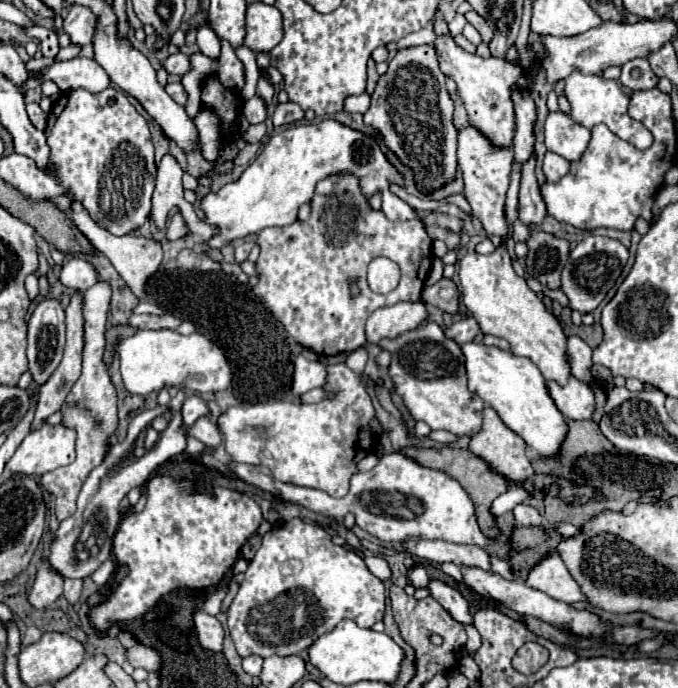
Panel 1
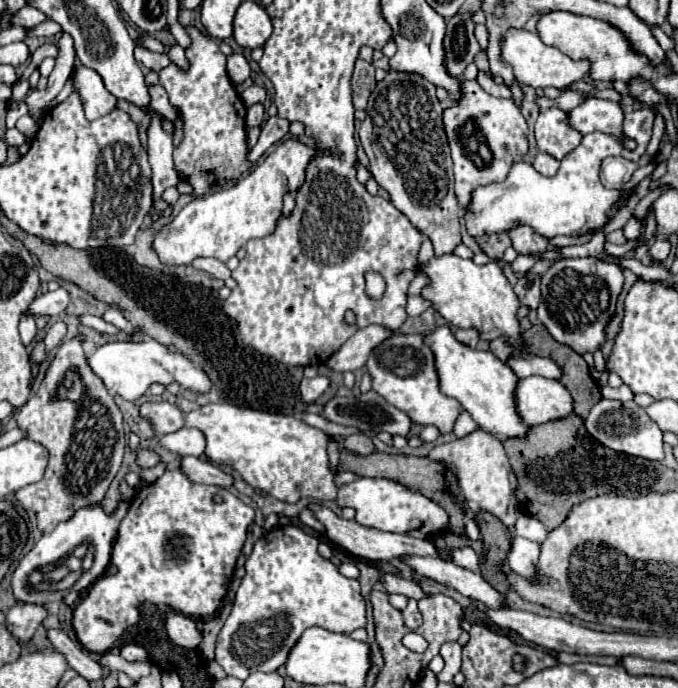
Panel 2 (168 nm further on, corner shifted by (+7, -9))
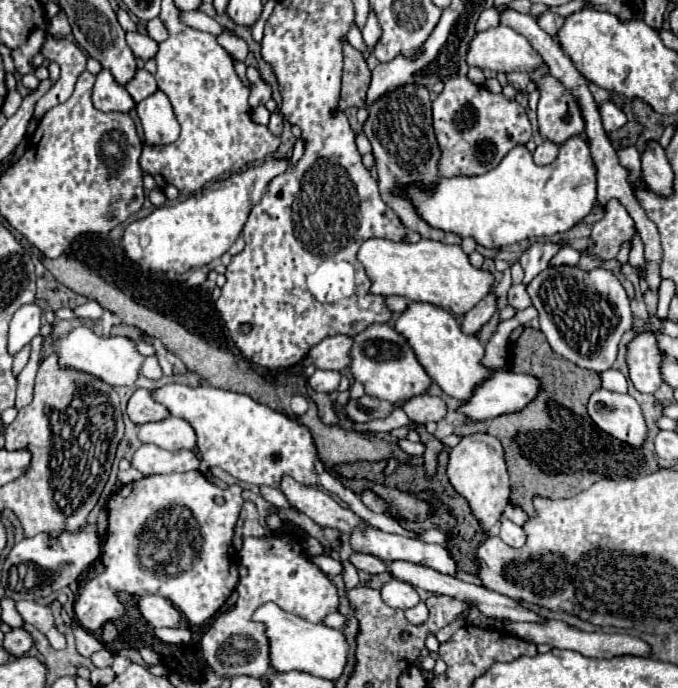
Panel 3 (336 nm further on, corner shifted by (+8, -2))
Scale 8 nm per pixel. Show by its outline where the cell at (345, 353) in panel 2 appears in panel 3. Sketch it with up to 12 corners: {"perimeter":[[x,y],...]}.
{"perimeter":[[328,336],[306,354],[302,364],[344,370],[354,338]]}

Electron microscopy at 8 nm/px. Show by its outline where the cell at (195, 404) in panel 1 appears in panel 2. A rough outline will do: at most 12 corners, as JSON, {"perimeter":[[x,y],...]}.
{"perimeter":[[167,401],[143,403],[139,415],[157,435],[183,427],[183,413]]}

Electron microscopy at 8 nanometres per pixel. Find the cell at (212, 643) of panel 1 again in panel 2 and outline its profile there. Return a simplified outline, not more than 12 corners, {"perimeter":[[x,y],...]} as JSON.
{"perimeter":[[169,611],[165,629],[169,639],[185,649],[201,643],[195,621]]}

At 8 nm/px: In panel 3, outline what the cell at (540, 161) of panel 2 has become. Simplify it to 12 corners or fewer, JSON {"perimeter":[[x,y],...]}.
{"perimeter":[[544,142],[534,150],[536,164],[550,164],[558,154],[554,142]]}

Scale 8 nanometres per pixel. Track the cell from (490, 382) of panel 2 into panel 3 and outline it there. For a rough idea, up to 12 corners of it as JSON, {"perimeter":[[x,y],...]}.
{"perimeter":[[410,302],[394,326],[428,376],[468,402],[494,372],[484,344],[438,306]]}

